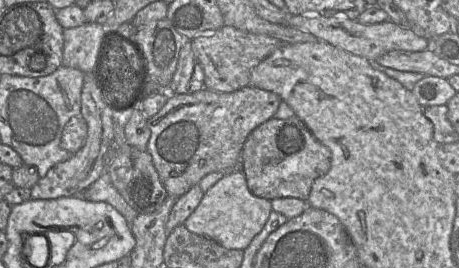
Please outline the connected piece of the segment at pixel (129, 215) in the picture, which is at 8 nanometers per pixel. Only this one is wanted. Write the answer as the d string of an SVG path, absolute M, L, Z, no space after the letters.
M105 170L101 176L92 183L87 189L85 189L77 197L83 197L86 200L93 202L107 202L111 204L118 212L120 212L129 225L133 222L138 215L115 188L111 181L109 170Z

